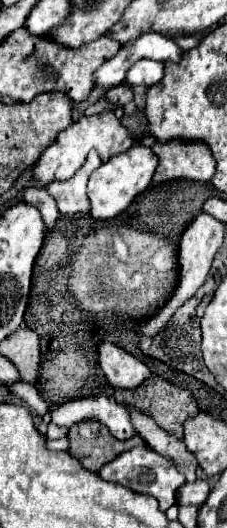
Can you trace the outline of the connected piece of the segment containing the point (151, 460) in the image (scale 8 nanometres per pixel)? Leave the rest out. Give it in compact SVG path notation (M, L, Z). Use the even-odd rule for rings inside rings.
M131 448L123 454L119 454L115 460L107 462L103 466L103 470L99 470L99 476L107 482L117 482L117 484L123 484L139 494L151 494L159 500L159 510L167 510L175 504L175 494L179 490L179 486L185 482L183 474L179 474L179 470L173 466L171 460L163 458L161 454L157 454L155 450L151 448Z

